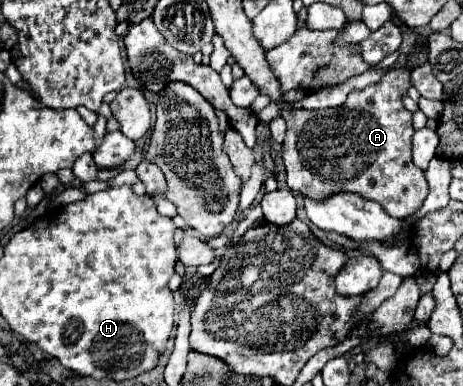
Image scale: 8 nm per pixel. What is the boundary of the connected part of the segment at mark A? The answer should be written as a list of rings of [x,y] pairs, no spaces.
[[[390,68],[378,84],[352,92],[346,98],[346,102],[338,108],[312,112],[284,104],[282,118],[288,124],[288,132],[282,142],[282,160],[286,166],[286,174],[288,174],[286,182],[290,190],[296,190],[310,198],[322,198],[334,192],[356,192],[362,198],[380,202],[380,206],[392,218],[406,218],[414,214],[422,206],[428,194],[428,184],[424,172],[412,164],[412,156],[410,156],[410,132],[414,132],[412,114],[402,106],[400,100],[408,88],[410,88],[410,70]]]

